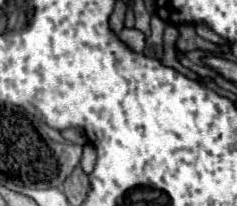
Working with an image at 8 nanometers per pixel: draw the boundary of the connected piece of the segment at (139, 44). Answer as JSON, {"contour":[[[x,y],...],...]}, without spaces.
{"contour":[[[125,29],[125,31],[121,31],[119,39],[121,39],[121,43],[125,43],[135,53],[141,53],[143,47],[145,47],[145,35],[141,31],[137,31],[137,29]]]}

